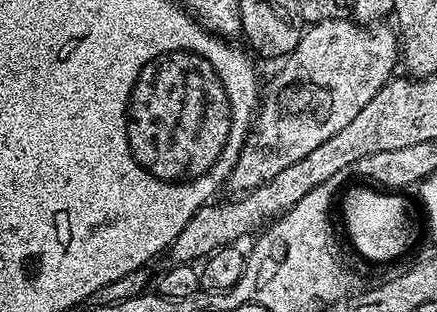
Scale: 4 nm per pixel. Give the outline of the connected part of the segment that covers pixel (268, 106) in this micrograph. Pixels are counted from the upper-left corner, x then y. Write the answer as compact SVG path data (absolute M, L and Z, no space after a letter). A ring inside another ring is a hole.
M351 18L331 19L330 21L313 23L301 34L296 50L279 64L279 66L281 65L280 72L269 81L269 91L265 95L263 92L262 98L259 100L252 126L247 137L244 138L242 151L238 153L238 161L228 175L226 182L229 188L233 187L233 192L253 191L254 188L261 187L266 181L278 177L278 173L282 173L282 169L290 169L290 165L294 165L294 161L302 161L302 157L314 153L314 149L318 149L318 145L322 145L322 141L330 141L330 137L334 137L334 133L342 133L342 129L346 129L346 125L350 125L350 121L354 121L354 117L358 117L358 113L362 113L362 109L366 109L366 105L370 105L372 98L388 84L389 79L393 78L395 71L392 70L398 67L397 32L391 26L388 26L389 28L384 26L388 25L365 25L353 21Z

